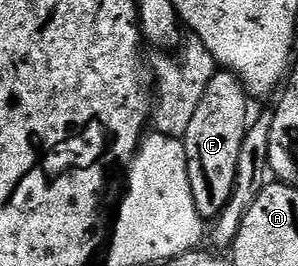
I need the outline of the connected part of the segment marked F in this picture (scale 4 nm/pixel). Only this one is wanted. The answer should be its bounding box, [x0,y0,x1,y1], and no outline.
[182,68,249,220]

